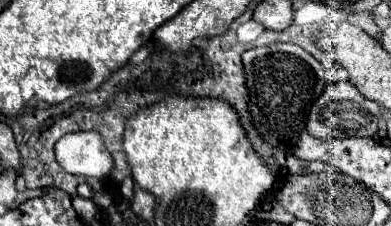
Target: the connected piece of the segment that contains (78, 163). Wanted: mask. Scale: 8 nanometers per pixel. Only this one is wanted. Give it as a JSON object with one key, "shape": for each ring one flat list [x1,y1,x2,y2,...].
{"shape":[[71,132,57,140,55,156,61,168,75,176,105,178,113,168,113,158,107,152,99,132]]}

